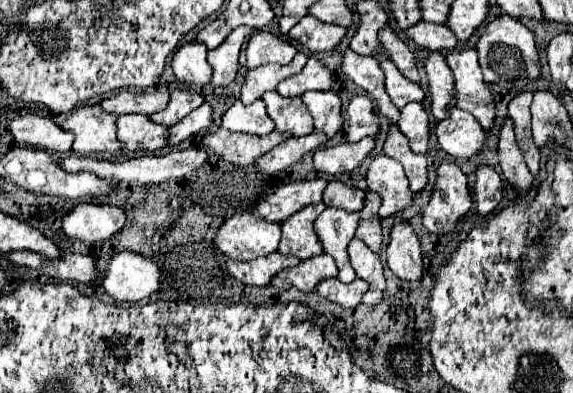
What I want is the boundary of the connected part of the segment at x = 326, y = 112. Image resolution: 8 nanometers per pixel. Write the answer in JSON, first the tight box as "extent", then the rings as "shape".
{"extent":[301,92,343,138],"shape":[[[305,92],[301,100],[307,104],[315,120],[315,130],[323,132],[327,138],[333,138],[343,128],[341,98],[337,92]]]}

